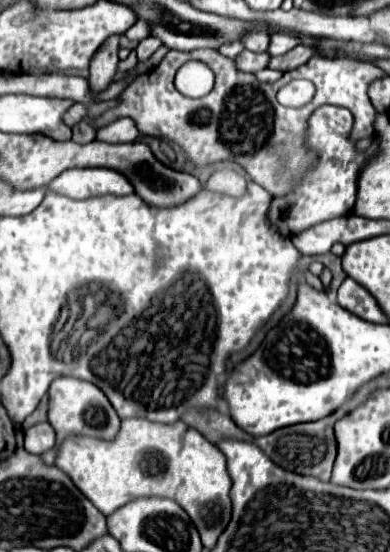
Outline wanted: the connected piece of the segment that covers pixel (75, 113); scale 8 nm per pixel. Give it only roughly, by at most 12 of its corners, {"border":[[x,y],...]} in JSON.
{"border":[[81,102],[65,112],[65,124],[71,128],[83,116],[87,116],[87,106]]}

